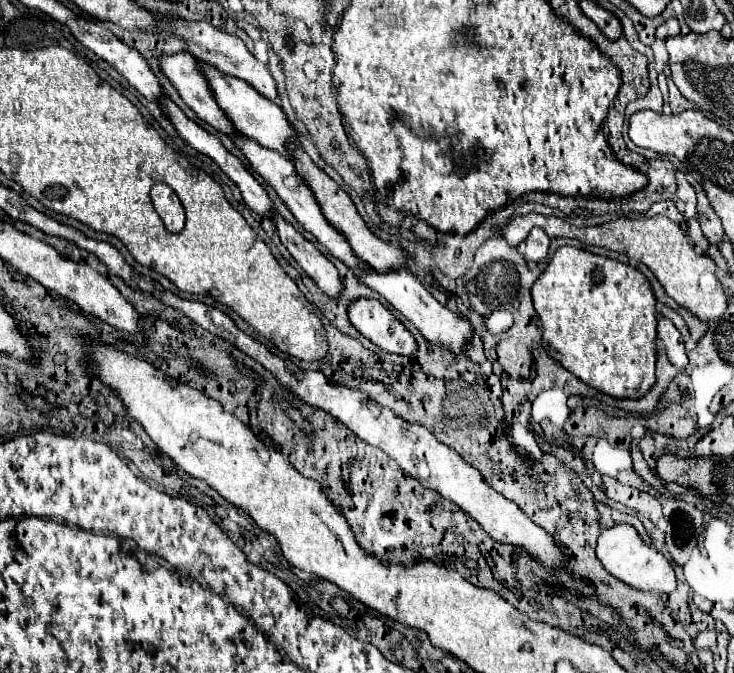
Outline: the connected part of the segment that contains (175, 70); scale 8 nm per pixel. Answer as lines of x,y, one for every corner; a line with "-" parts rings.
181,51
173,55
159,55
159,69
173,83
181,99
197,113
199,119
207,121
227,135
233,133
231,121
227,121
225,113
219,109
219,105
215,105
211,89
203,79
203,73
195,67
195,61
189,53

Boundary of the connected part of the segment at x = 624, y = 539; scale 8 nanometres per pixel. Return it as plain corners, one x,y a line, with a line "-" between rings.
621,523
621,525
601,529
597,545
595,545
595,553
597,553
599,561
603,563
603,567
611,575
615,575
617,579
621,579
623,583
627,583
635,589
649,591
653,595
673,593
677,589
677,581
675,581
675,573
673,573
671,563
655,547
651,547
651,545
647,547
631,525

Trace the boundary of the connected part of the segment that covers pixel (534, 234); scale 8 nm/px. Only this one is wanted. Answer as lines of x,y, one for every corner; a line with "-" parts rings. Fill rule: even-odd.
533,227
531,233
525,239
525,251
523,251
525,261
527,263
531,263
531,261
537,263
537,261
545,259
547,249
549,249
549,237
543,233
541,227

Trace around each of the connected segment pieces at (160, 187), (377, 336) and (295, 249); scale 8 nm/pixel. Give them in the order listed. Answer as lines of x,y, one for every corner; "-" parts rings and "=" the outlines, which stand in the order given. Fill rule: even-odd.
155,183
151,187
151,201
163,225
171,233
179,233
185,227
185,209
171,187
167,187
165,183
=
355,299
347,307
347,317
351,325
371,343
389,353
411,355
417,349
415,337
407,327
391,315
377,299
=
273,211
271,221
275,223
281,243
287,247
291,257
301,265
301,269
319,285
319,289
329,297
339,295
343,285
335,265
313,243
303,239
303,235
299,235
277,211

